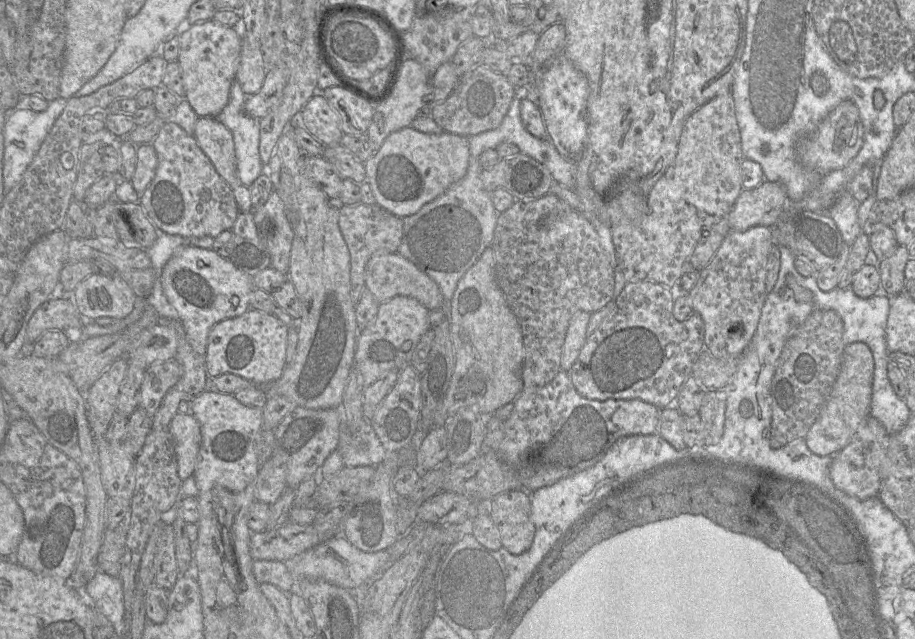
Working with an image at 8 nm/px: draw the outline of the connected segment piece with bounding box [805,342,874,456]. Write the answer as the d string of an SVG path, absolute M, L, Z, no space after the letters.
M864 342L844 347L840 372L817 420L805 436L809 450L819 456L839 453L847 446L859 425L870 414L874 359Z

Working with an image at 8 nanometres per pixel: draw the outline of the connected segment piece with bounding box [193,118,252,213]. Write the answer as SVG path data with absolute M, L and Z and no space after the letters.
M198 118L193 137L217 173L231 188L239 211L241 213L251 212L250 188L244 186L237 176L231 132L216 118Z

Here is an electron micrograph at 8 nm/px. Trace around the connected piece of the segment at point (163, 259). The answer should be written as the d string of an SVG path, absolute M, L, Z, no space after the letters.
M158 232L154 244L147 249L147 253L155 270L155 277L161 277L162 270L174 251L180 246L194 246L202 249L212 249L214 239L210 236L183 237Z

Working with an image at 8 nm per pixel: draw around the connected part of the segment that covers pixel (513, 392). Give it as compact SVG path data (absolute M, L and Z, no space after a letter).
M492 247L486 248L459 280L451 300L449 324L455 364L446 394L433 415L433 427L444 426L446 420L460 410L472 410L483 416L493 415L500 407L512 403L523 389L524 347L521 327L497 284Z

